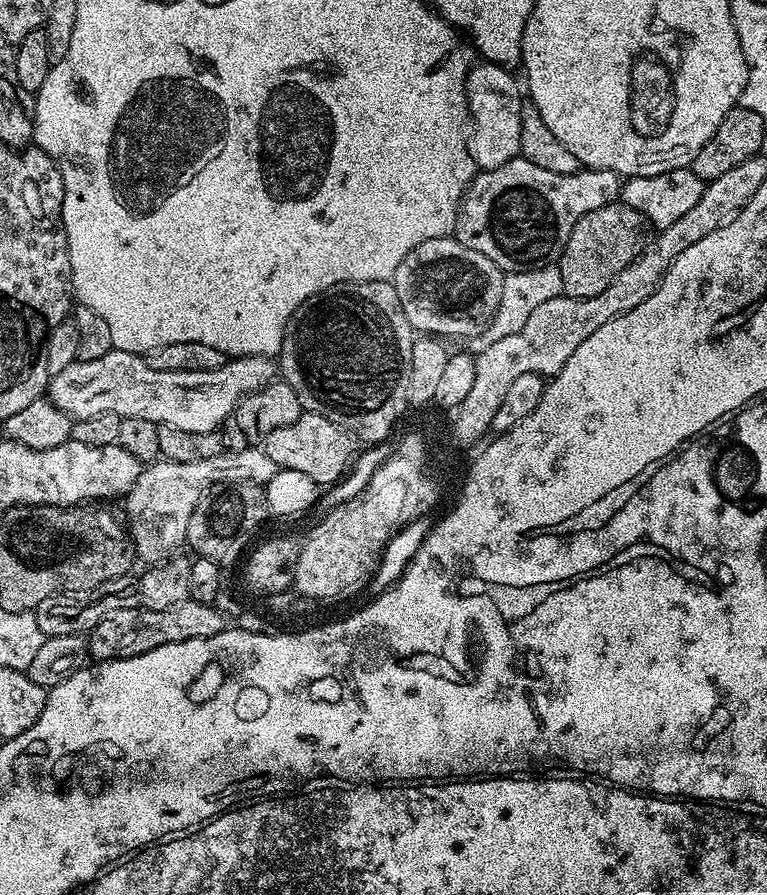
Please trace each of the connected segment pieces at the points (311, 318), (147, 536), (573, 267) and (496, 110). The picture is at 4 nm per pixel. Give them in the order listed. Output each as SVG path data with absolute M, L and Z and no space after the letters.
M375 280L374 282L358 282L357 284L337 284L335 288L327 288L324 292L314 294L306 302L294 310L290 322L284 331L284 341L280 347L278 357L278 372L287 384L292 387L294 394L298 394L298 402L305 412L317 412L330 422L334 422L339 428L344 428L352 433L357 441L365 440L368 444L376 444L384 440L392 432L396 419L407 410L410 405L410 389L408 386L408 367L410 366L410 354L412 353L412 342L414 333L406 314L402 314L402 302L398 302L398 290L392 280Z
M249 446L238 454L218 454L214 458L202 458L202 462L174 462L163 458L147 465L141 471L138 482L123 497L124 516L130 533L130 547L135 559L144 566L163 564L183 549L187 538L187 523L194 506L201 496L215 484L250 482L266 485L277 472L276 463L264 453L263 447Z
M619 202L607 204L598 210L590 210L570 230L570 238L566 238L566 246L562 250L558 267L562 274L563 295L581 300L594 298L594 294L602 294L630 262L634 262L644 253L650 243L650 225L638 210Z
M476 62L468 69L468 77L464 83L472 127L468 137L468 149L477 169L486 172L498 166L506 166L506 162L520 156L522 110L526 104L522 99L521 81L517 77L516 81L508 72L511 71L503 64Z

